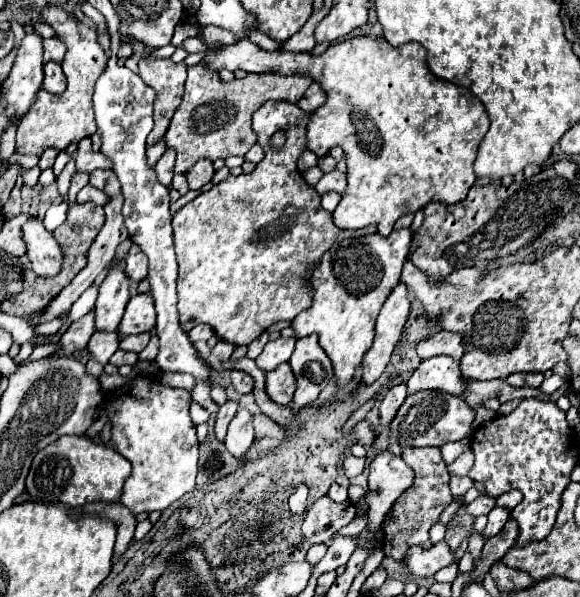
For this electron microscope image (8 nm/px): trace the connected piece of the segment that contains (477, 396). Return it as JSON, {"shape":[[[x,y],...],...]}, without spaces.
{"shape":[[[469,380],[469,390],[465,390],[465,396],[461,396],[475,412],[473,428],[479,428],[485,420],[491,420],[491,410],[485,406],[489,398],[497,398],[499,402],[507,402],[513,398],[543,398],[543,392],[537,388],[511,388],[505,380],[491,380],[491,382],[477,382]]]}

